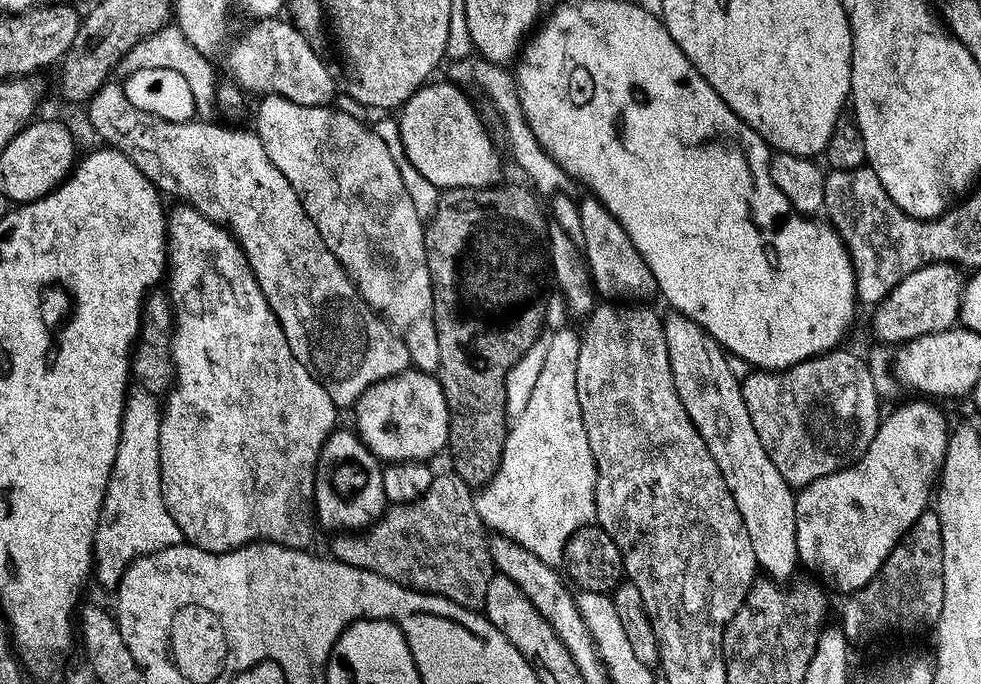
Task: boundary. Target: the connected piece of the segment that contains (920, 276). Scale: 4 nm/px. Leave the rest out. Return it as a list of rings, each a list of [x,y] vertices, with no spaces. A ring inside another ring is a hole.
[[[927,264],[914,270],[914,274],[902,278],[902,282],[871,309],[872,320],[876,323],[872,332],[881,340],[877,341],[884,346],[904,346],[922,335],[957,327],[965,283],[965,273],[955,264]]]

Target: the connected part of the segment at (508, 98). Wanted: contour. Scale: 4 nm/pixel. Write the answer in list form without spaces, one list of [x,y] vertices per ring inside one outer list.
[[[469,56],[462,60],[453,61],[448,67],[447,77],[457,85],[474,83],[488,96],[492,106],[502,118],[508,146],[517,166],[530,178],[529,183],[541,195],[551,195],[555,190],[564,190],[570,184],[570,178],[550,158],[549,154],[533,136],[533,131],[525,122],[525,114],[521,108],[520,95],[517,93],[516,79],[506,68],[483,58]]]

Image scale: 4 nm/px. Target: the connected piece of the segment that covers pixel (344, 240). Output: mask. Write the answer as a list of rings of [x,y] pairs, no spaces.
[[[265,95],[264,100],[256,108],[256,125],[254,131],[266,154],[270,154],[270,162],[286,174],[286,182],[294,186],[294,194],[302,202],[306,214],[314,222],[318,234],[326,242],[326,246],[338,258],[341,266],[348,271],[348,277],[360,291],[361,298],[368,304],[373,312],[379,314],[390,325],[393,332],[399,336],[401,342],[406,346],[411,367],[418,372],[429,374],[439,373],[440,359],[438,358],[438,338],[434,330],[434,318],[432,317],[432,283],[428,273],[428,263],[426,262],[426,250],[424,249],[424,234],[426,231],[425,221],[414,210],[414,202],[410,202],[410,194],[406,194],[406,186],[402,186],[402,174],[398,174],[398,166],[394,166],[394,158],[390,158],[390,150],[386,150],[386,142],[378,138],[378,134],[371,127],[368,128],[360,120],[355,120],[348,112],[335,112],[335,107],[325,106],[322,108],[311,108],[310,106],[298,106],[281,96]]]

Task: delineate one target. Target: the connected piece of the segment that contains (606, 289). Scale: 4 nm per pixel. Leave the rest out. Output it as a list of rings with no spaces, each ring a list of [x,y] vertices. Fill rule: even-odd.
[[[593,196],[580,200],[578,208],[586,245],[583,253],[595,293],[610,302],[646,304],[657,299],[657,279],[618,220]]]

